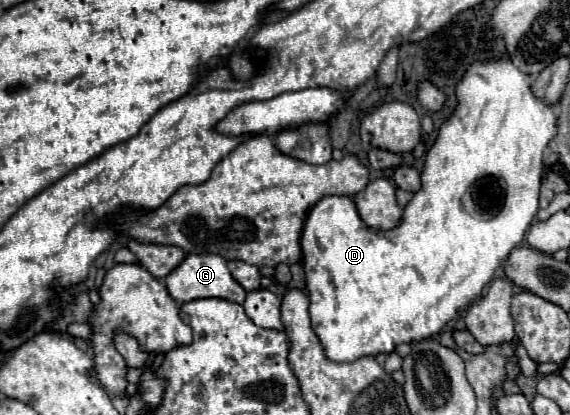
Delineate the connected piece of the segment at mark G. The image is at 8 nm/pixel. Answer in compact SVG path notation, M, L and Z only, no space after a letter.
M185 255L185 259L179 263L179 267L175 267L167 277L165 277L165 285L169 289L169 295L173 295L173 299L183 305L195 299L225 299L225 301L233 301L243 305L247 291L233 279L231 271L227 269L227 261L221 255Z

